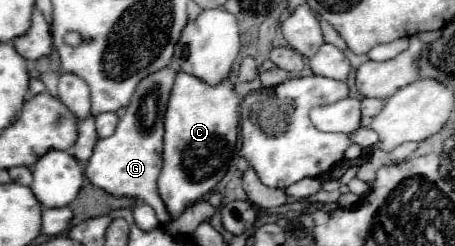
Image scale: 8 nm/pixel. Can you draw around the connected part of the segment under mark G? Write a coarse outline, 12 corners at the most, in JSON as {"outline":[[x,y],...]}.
{"outline":[[177,72],[145,76],[85,176],[171,222],[157,194]]}

